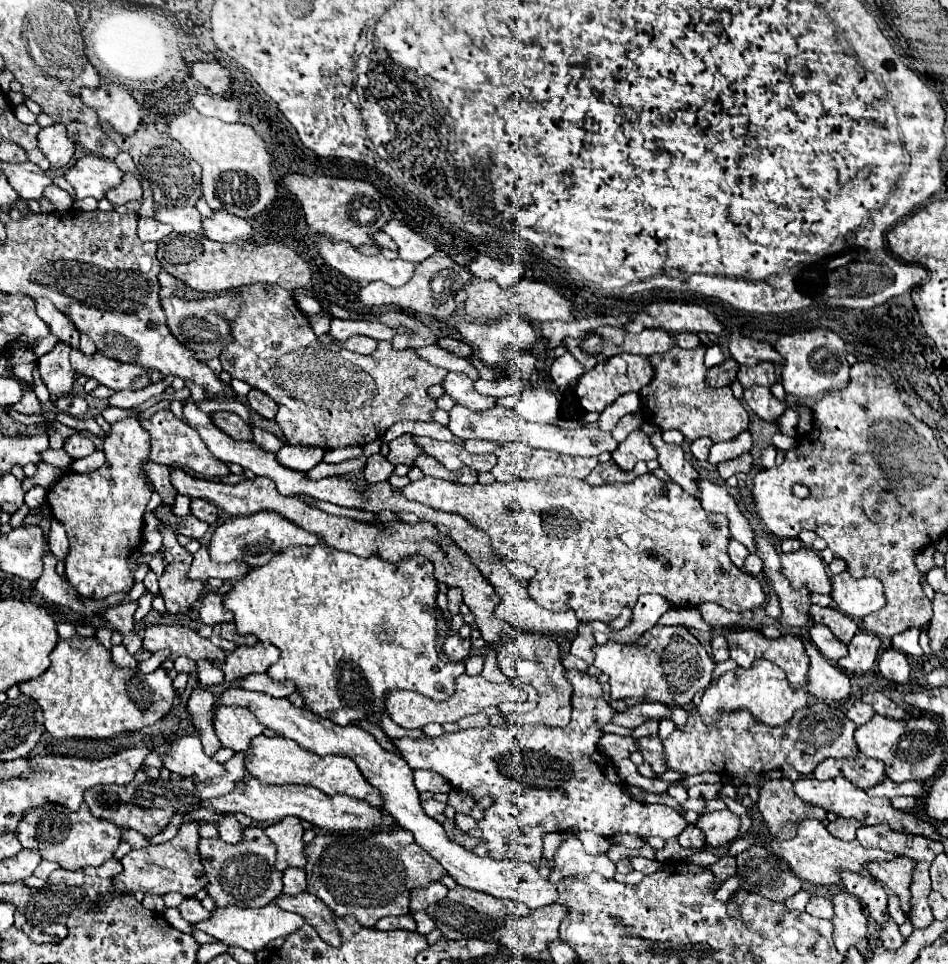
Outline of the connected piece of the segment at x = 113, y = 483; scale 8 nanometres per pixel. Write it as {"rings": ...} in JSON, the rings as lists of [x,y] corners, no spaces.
{"rings":[[[131,417],[111,425],[109,459],[93,473],[65,473],[47,491],[47,505],[67,531],[69,555],[65,575],[73,589],[85,597],[103,601],[113,593],[129,591],[133,575],[127,559],[141,547],[143,513],[149,503],[147,473],[137,465],[137,451],[149,451],[149,433]]]}

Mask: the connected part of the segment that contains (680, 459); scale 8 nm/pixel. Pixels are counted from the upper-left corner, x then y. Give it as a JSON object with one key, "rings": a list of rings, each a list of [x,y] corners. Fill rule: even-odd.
{"rings":[[[655,433],[651,437],[651,445],[657,449],[659,457],[659,465],[661,469],[677,483],[681,485],[685,491],[689,491],[689,495],[697,497],[697,487],[699,487],[699,473],[691,467],[691,463],[687,463],[683,449],[679,445],[667,445],[659,433]]]}

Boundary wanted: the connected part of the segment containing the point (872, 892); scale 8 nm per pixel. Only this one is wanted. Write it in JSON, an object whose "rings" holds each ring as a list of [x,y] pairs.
{"rings":[[[841,871],[839,877],[841,877],[845,891],[855,895],[859,899],[859,903],[869,911],[869,915],[879,925],[883,925],[887,919],[887,893],[885,893],[885,889],[877,881],[863,877],[859,873]]]}

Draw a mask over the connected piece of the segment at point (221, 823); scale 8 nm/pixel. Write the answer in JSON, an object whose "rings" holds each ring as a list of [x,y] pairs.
{"rings":[[[229,813],[229,815],[223,815],[219,821],[215,821],[217,825],[217,833],[219,837],[225,841],[225,843],[235,843],[239,841],[241,833],[243,833],[243,827],[237,823],[237,819]]]}

